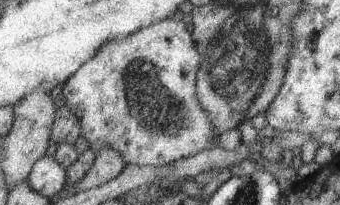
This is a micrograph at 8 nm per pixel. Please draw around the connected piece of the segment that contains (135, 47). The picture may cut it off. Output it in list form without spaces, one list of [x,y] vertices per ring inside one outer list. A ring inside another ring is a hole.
[[[173,18],[139,29],[122,41],[109,41],[96,51],[62,86],[64,106],[76,117],[80,136],[89,142],[96,153],[108,147],[116,150],[127,165],[160,167],[170,162],[192,157],[202,150],[233,150],[241,143],[241,131],[233,127],[216,133],[210,114],[201,106],[196,91],[196,72],[202,61],[192,34],[183,21]]]

